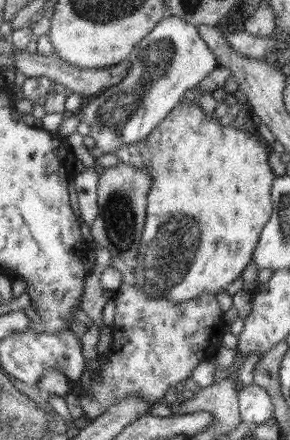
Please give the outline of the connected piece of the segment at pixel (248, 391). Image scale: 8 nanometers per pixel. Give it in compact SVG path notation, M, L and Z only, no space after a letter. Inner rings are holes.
M258 385L241 386L238 393L241 421L262 424L273 416L271 397Z

